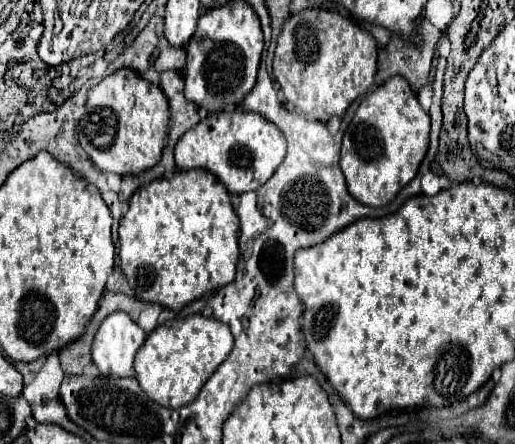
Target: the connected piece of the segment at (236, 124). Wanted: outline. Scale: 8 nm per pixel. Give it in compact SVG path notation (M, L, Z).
M222 111L210 113L204 121L188 129L174 149L178 169L208 169L218 175L226 189L234 195L256 191L282 163L286 155L284 135L266 117L248 111Z

